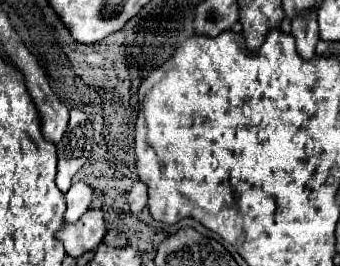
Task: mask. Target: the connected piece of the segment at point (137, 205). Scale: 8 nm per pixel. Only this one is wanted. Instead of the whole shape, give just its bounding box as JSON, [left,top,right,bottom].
[128,181,148,215]

